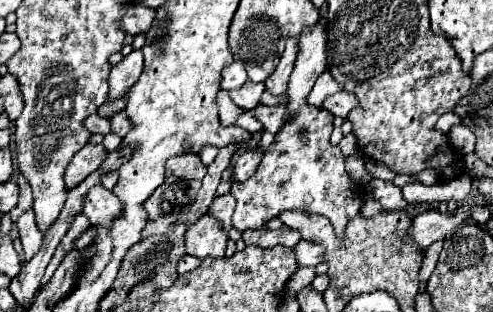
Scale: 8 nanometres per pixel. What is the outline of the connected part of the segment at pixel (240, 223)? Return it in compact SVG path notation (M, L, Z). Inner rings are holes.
M316 23L314 27L306 27L306 31L300 35L300 53L288 83L288 95L290 103L288 109L292 113L292 119L282 127L282 131L276 135L276 141L270 145L270 149L264 153L262 163L258 171L244 183L232 185L232 195L236 199L236 209L232 215L232 227L246 231L246 229L262 229L272 217L278 217L286 209L296 209L296 211L308 211L308 213L318 213L330 219L334 231L338 237L344 235L346 223L360 213L362 201L364 201L364 187L358 185L356 181L350 179L350 175L344 169L344 155L340 147L330 145L330 135L332 135L332 113L322 109L322 107L312 107L306 103L308 93L312 91L316 79L326 71L326 27L322 23Z

